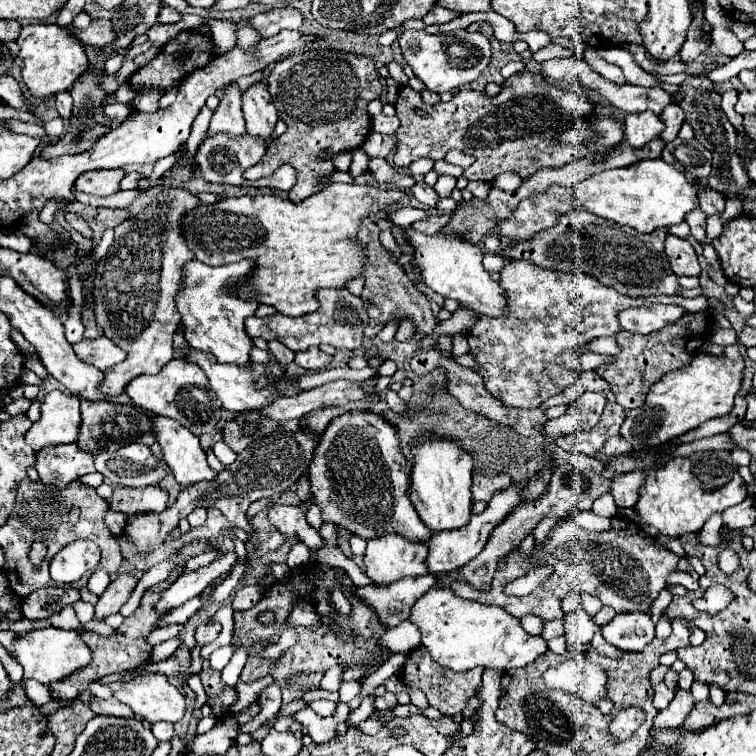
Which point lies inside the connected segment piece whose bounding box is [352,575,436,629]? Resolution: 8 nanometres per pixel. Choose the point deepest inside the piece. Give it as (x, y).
(392, 604)

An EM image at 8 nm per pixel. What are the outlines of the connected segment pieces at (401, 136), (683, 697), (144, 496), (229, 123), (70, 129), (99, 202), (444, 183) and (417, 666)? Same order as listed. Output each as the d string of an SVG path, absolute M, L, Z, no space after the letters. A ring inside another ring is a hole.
M522 71L516 73L514 77L504 81L504 89L500 95L496 97L486 97L480 91L470 91L470 89L462 89L460 93L456 93L452 97L452 101L448 103L438 103L438 105L426 105L422 101L422 95L418 91L414 91L412 87L402 87L400 95L394 103L396 107L396 117L400 119L400 127L396 131L398 137L398 147L394 153L394 163L398 167L408 167L412 161L422 159L422 157L430 157L434 161L444 159L444 155L450 149L458 149L466 155L474 155L476 161L472 163L472 167L468 167L464 171L464 177L468 181L494 181L496 175L512 171L516 175L520 175L522 179L530 177L532 173L536 173L538 169L546 169L546 167L562 167L568 161L574 161L578 157L584 157L588 151L584 145L564 145L560 141L556 141L556 137L564 131L570 129L574 125L576 119L590 119L594 113L594 97L586 91L568 91L562 87L554 87L550 85L542 75L538 73L530 73L530 71ZM416 109L428 111L426 117L420 117L416 113Z
M678 689L672 703L654 717L654 725L650 729L650 735L654 735L656 729L674 729L674 727L682 725L684 717L690 713L692 705L694 705L692 693Z
M120 487L110 497L110 509L120 511L126 517L140 513L162 513L166 509L168 495L160 487Z
M234 81L232 85L228 85L228 89L224 89L222 99L220 99L218 107L214 109L214 117L210 121L208 137L216 135L216 133L232 133L232 135L246 133L240 99L242 99L242 93Z
M88 67L82 77L72 85L72 99L74 99L74 107L72 107L72 117L82 117L82 119L70 119L68 125L66 125L66 135L60 137L56 143L52 145L46 145L40 153L42 159L50 159L50 157L60 157L60 155L76 155L76 153L84 153L88 149L92 149L96 145L96 141L100 137L104 137L104 133L110 131L110 125L106 125L106 115L102 111L102 105L106 101L106 91L102 91L102 77L104 77L104 71L100 69L92 69Z
M139 189L119 191L108 197L97 197L93 195L84 195L78 191L72 191L76 201L92 207L108 207L123 209L133 204L143 193Z
M440 175L438 183L434 185L434 189L440 197L450 197L454 187L456 187L456 177L450 177L450 175Z
M416 647L410 653L410 657L408 657L408 661L402 669L402 681L412 689L422 691L428 697L428 703L432 707L436 707L442 715L460 715L466 707L466 701L476 695L476 691L480 687L482 671L484 669L468 669L468 671L462 671L462 673L456 673L452 669L444 669L442 665L432 661L432 655L428 653L428 649Z

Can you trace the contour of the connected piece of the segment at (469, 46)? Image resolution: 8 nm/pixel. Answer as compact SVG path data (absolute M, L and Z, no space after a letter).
M456 29L450 33L428 35L426 31L402 31L398 39L406 63L414 69L414 75L420 77L426 87L434 93L452 91L466 83L472 83L490 63L492 47L490 41L480 31Z

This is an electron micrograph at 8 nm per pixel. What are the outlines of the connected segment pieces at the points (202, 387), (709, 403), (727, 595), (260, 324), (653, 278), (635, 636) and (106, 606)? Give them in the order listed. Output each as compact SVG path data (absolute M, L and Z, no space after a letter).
M172 359L158 375L136 377L126 387L126 393L138 407L180 421L194 435L212 433L222 415L222 405L216 393L212 393L212 389L208 387L208 377L204 377L204 371L194 363L186 363L184 359Z
M738 343L724 347L724 353L718 357L696 353L696 357L692 357L690 365L686 365L684 369L666 373L658 383L652 385L652 389L648 391L648 397L646 397L646 403L638 409L632 409L628 413L628 417L624 419L624 423L620 427L620 435L626 441L630 441L632 447L656 447L656 445L668 443L670 439L684 435L690 429L696 429L698 425L702 425L708 419L730 413L730 409L734 405L734 395L738 393L740 383L742 383L742 371L744 371L744 359L738 351Z
M710 585L700 599L692 601L692 605L694 605L694 609L704 611L704 613L718 613L718 611L726 609L732 599L734 599L734 593L728 587Z
M346 287L320 289L320 293L316 293L316 299L320 301L320 309L316 309L314 313L300 315L300 317L284 317L276 313L270 317L262 317L262 319L253 315L246 319L246 331L252 339L256 337L266 339L266 341L276 339L292 351L306 351L308 347L322 345L322 343L332 345L336 349L348 349L348 351L360 349L366 319L368 319L362 299L352 295Z
M572 209L560 215L558 223L546 231L540 231L528 241L516 241L500 251L504 259L526 259L542 269L552 269L560 273L586 273L596 277L600 283L616 289L630 297L648 295L674 295L678 285L678 275L672 273L664 257L664 239L668 229L656 229L650 235L642 235L632 227L622 227L610 223L608 219L596 217L584 209Z
M622 613L602 627L602 637L620 651L642 651L654 639L654 623L648 613Z
M118 575L108 587L106 591L100 595L98 603L96 603L96 621L102 621L108 615L114 615L120 611L120 607L128 601L128 597L132 595L136 587L136 579L132 575Z

